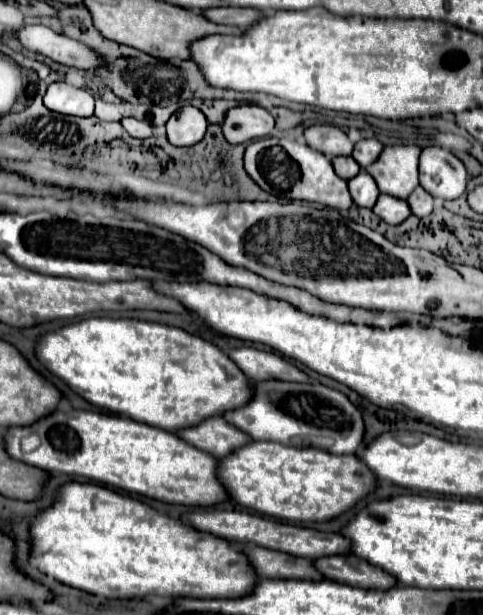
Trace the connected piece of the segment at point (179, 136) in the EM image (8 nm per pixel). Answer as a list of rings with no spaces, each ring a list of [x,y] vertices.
[[[184,106],[170,116],[166,124],[166,134],[172,146],[194,146],[204,138],[206,126],[206,116],[198,108]]]

